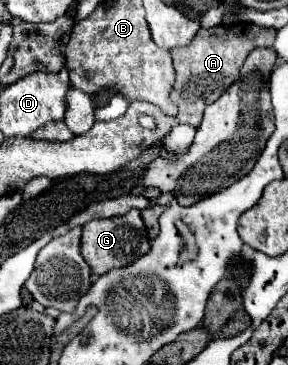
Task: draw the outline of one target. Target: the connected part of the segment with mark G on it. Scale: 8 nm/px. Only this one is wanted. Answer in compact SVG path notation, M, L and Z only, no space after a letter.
M129 210L123 216L107 218L107 220L93 220L83 226L83 238L81 238L81 252L87 264L91 266L91 272L97 276L107 274L113 268L123 268L133 264L137 258L147 254L151 248L151 240L147 236L147 228L143 224L139 210Z

